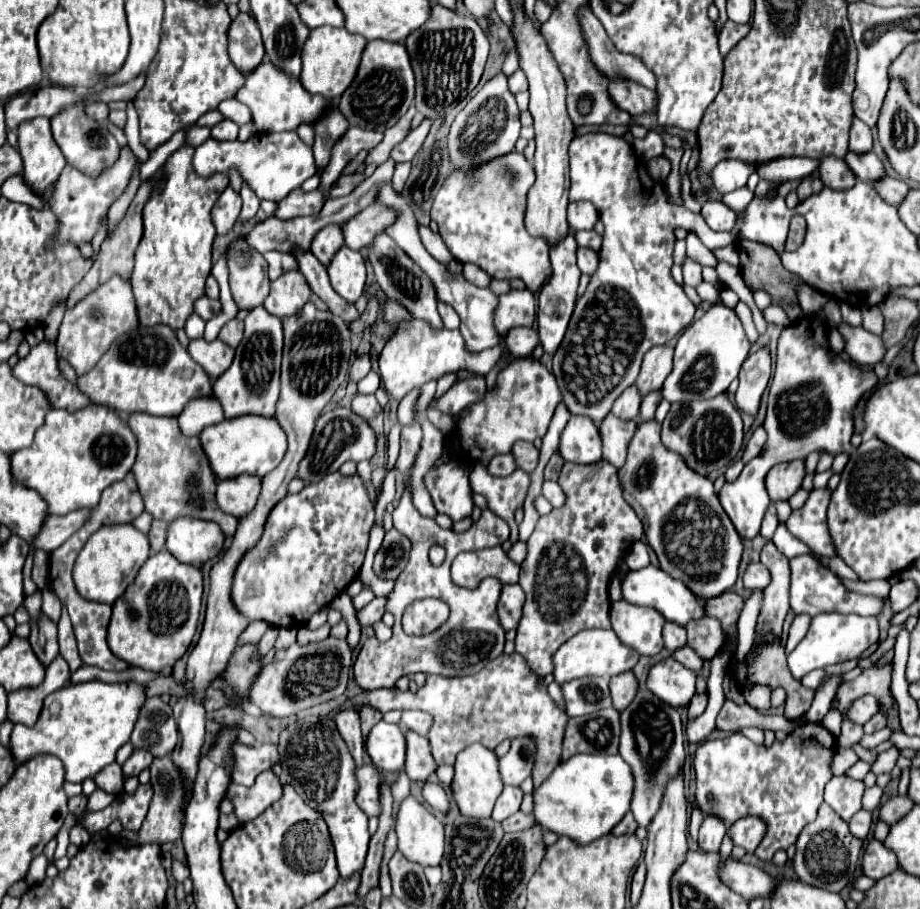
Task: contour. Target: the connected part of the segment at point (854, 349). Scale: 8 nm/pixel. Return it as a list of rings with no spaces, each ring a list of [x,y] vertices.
[[[841,321],[837,325],[839,333],[845,339],[845,351],[849,353],[849,357],[859,363],[859,365],[875,365],[877,361],[883,359],[885,355],[885,347],[881,345],[879,335],[873,335],[869,331],[865,331],[863,327],[853,327],[845,321]]]

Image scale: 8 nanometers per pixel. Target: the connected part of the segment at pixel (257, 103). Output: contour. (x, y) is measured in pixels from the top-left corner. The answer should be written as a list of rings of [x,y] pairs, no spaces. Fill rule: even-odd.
[[[263,61],[257,69],[245,75],[245,83],[243,87],[239,87],[235,99],[251,109],[253,123],[259,133],[295,131],[299,123],[317,121],[317,117],[321,117],[321,109],[325,109],[325,105],[331,105],[329,101],[323,101],[323,97],[307,93],[299,79],[285,75],[279,69],[273,69],[269,61]]]

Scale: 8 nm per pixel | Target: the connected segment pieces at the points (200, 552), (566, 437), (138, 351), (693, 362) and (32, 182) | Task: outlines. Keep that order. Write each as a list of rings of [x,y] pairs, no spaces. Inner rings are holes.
[[[179,517],[167,529],[167,551],[181,563],[201,565],[217,557],[223,543],[225,533],[213,521]]]
[[[571,417],[561,433],[559,453],[571,463],[597,463],[601,459],[599,427],[589,417]]]
[[[137,327],[113,341],[101,361],[83,377],[77,387],[89,393],[95,403],[107,405],[119,415],[131,415],[137,411],[149,415],[177,417],[183,405],[199,395],[213,395],[211,379],[197,365],[187,349],[183,349],[169,327]]]
[[[723,303],[711,305],[711,309],[705,311],[701,319],[693,321],[677,339],[673,371],[661,387],[663,399],[667,399],[669,403],[685,403],[695,399],[711,399],[719,393],[725,393],[729,383],[737,379],[739,369],[749,355],[749,347],[751,345],[735,311],[725,307]]]
[[[37,117],[37,121],[27,121],[17,133],[23,159],[23,181],[35,195],[43,197],[61,175],[67,161],[53,141],[49,119]]]

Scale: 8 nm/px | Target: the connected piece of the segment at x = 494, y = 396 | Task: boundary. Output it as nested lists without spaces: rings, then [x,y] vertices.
[[[519,359],[497,375],[497,387],[493,393],[485,393],[481,403],[469,405],[457,419],[459,443],[469,459],[479,459],[485,465],[493,455],[509,453],[515,441],[543,439],[553,419],[555,407],[561,403],[561,391],[551,371],[539,361]]]

